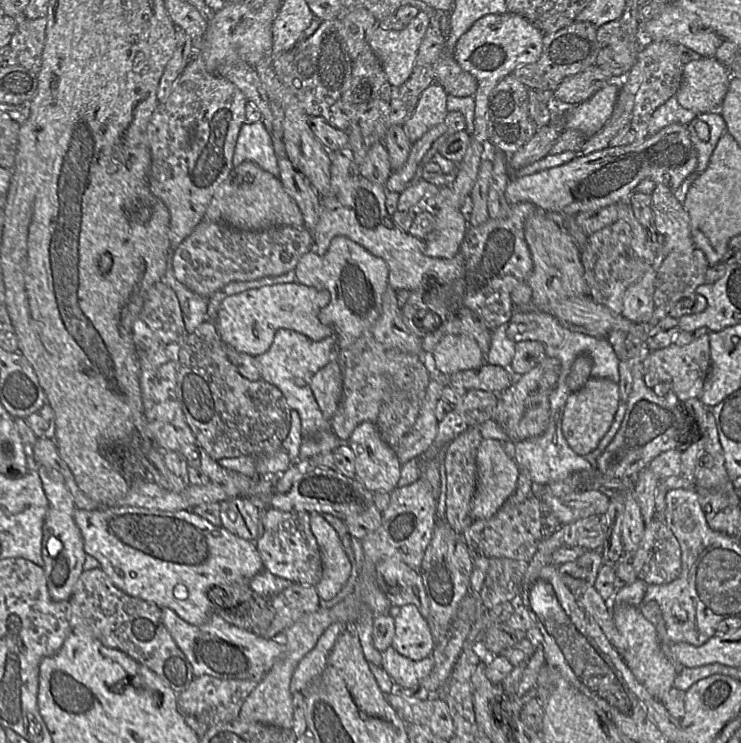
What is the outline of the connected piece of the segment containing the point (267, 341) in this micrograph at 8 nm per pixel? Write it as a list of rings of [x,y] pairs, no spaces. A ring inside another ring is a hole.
[[[297,281],[262,286],[225,297],[211,322],[226,345],[257,356],[271,347],[275,333],[280,329],[291,329],[316,341],[333,336],[333,329],[318,318],[320,309],[329,303],[330,298],[327,290],[318,290]]]

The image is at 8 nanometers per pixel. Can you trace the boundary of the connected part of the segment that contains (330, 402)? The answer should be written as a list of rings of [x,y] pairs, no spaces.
[[[330,362],[311,379],[310,387],[323,416],[330,419],[343,394],[343,374],[337,362]]]

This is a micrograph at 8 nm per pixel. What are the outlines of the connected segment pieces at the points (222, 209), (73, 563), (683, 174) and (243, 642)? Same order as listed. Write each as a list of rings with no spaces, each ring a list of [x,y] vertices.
[[[248,161],[234,166],[227,179],[217,188],[207,207],[204,220],[223,222],[246,231],[281,225],[304,225],[299,207],[285,191],[279,178]]]
[[[28,454],[28,469],[34,466],[43,486],[49,507],[43,524],[42,559],[47,587],[51,598],[55,601],[67,601],[84,571],[87,553],[84,550],[82,535],[74,521],[75,505],[62,475],[53,468],[39,465],[32,461]]]
[[[675,123],[650,134],[645,139],[578,156],[551,169],[525,176],[512,176],[505,189],[510,204],[531,202],[544,212],[575,216],[580,212],[628,201],[631,193],[646,179],[671,188],[681,186],[698,173],[698,151],[688,124]]]
[[[168,607],[161,608],[162,621],[181,651],[190,661],[195,676],[210,675],[221,679],[251,679],[260,681],[272,669],[284,653],[286,645],[280,638],[266,638],[227,622],[214,614],[204,624],[194,625],[186,622]]]

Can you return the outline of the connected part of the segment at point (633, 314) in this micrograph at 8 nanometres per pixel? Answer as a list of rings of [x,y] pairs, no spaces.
[[[652,266],[624,294],[622,315],[625,319],[641,324],[650,320],[653,310],[653,292],[656,270]]]

